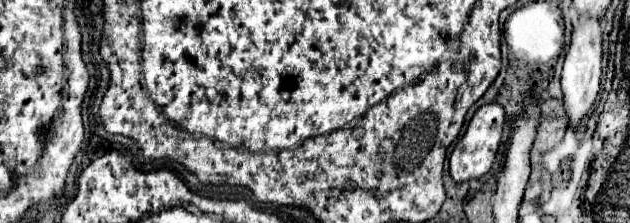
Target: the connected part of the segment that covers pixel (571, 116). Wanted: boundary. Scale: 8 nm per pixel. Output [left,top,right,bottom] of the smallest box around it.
[562,20,602,132]

